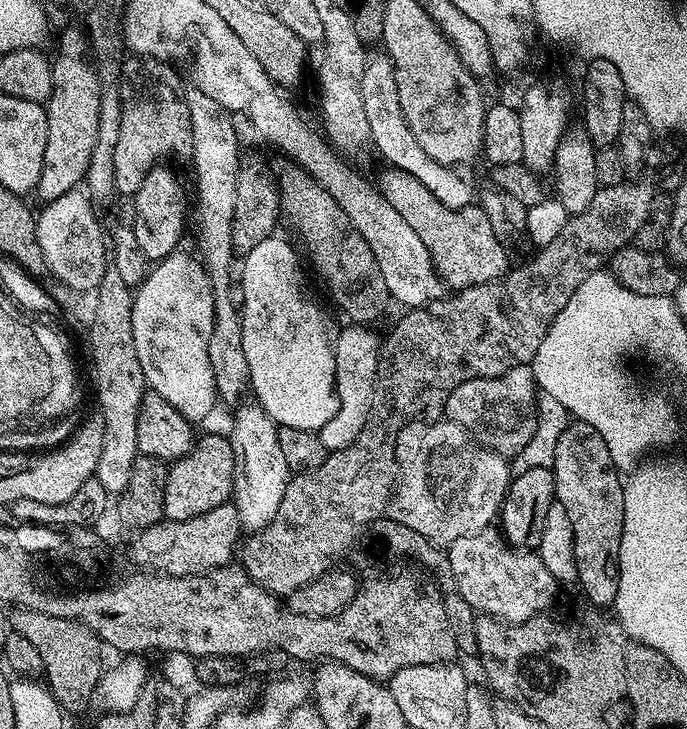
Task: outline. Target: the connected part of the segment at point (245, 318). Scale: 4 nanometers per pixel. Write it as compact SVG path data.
M280 234L267 236L262 242L258 242L258 246L254 246L254 250L250 250L248 255L243 257L244 264L244 312L242 308L242 350L246 350L246 366L248 367L248 379L250 381L251 391L256 391L255 399L268 412L268 417L276 421L279 427L294 426L298 430L306 430L307 432L319 433L322 426L326 426L326 422L330 422L330 418L334 418L336 413L336 350L334 347L334 336L330 331L328 333L328 320L324 317L322 309L316 305L314 297L308 293L308 280L304 277L304 272L300 269L300 260L296 257L297 249L287 244L280 237Z

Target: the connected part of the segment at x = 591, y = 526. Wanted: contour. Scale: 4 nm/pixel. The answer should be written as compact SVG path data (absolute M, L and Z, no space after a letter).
M576 420L568 422L560 432L556 445L552 448L552 461L550 467L556 483L555 501L562 504L567 517L573 523L574 534L574 562L577 563L577 581L585 586L582 594L589 605L604 606L600 604L615 605L620 581L620 547L624 533L624 486L621 469L616 467L614 458L610 458L610 449L607 448L602 434L594 430L586 422Z

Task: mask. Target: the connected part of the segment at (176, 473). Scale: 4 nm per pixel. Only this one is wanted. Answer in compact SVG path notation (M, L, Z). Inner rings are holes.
M227 435L204 436L195 441L193 448L181 458L171 463L166 478L166 494L164 495L165 520L189 520L198 518L198 514L206 514L206 510L214 510L214 506L222 506L232 500L232 487L236 477L236 459L232 449L232 441Z

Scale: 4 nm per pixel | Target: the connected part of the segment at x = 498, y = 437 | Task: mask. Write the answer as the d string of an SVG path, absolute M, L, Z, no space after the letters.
M531 367L512 368L501 376L462 382L445 402L444 412L447 419L462 425L484 447L512 458L519 448L531 442L536 432L536 396L538 385Z

